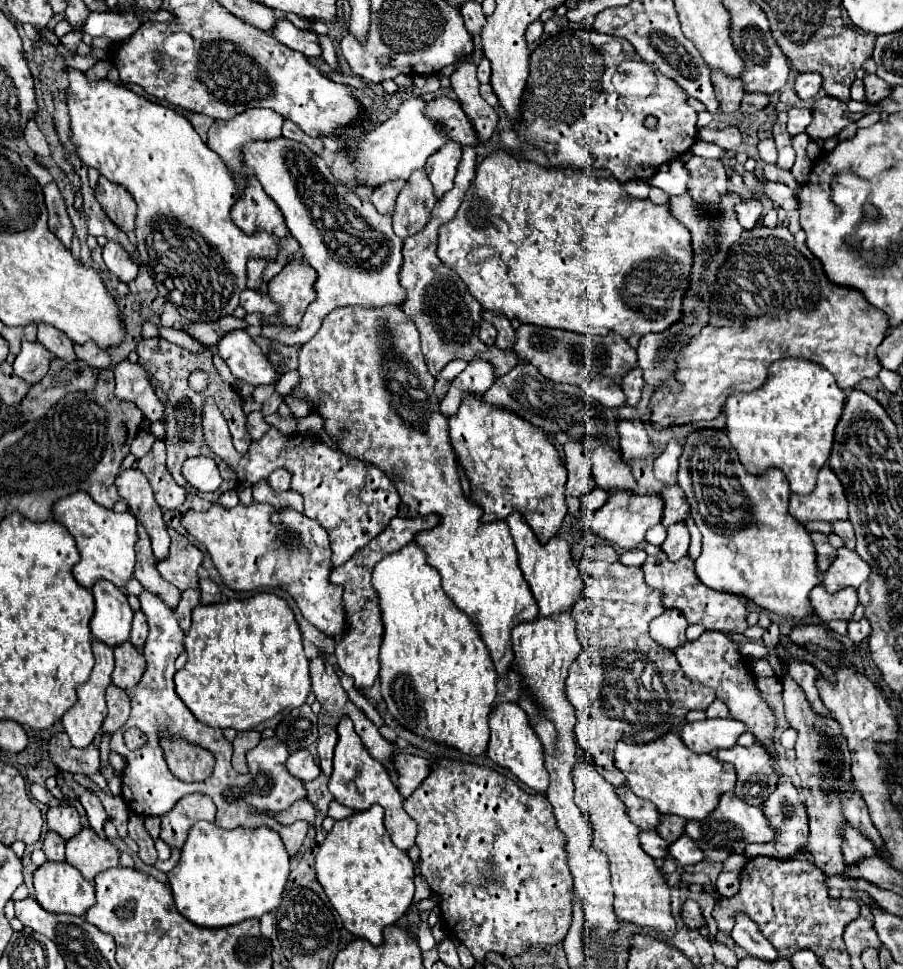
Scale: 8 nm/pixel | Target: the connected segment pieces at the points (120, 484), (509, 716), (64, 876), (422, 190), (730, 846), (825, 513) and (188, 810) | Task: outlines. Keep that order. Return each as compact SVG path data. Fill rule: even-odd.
M130 468L130 470L120 472L114 484L118 488L120 498L130 506L130 512L146 528L156 560L158 562L164 560L168 556L170 536L166 532L166 526L162 520L162 510L152 496L152 488L150 488L146 476L142 476L140 470Z
M502 702L490 712L488 728L490 728L490 744L488 744L486 754L492 758L492 762L510 770L528 788L544 794L548 790L548 772L544 768L544 760L542 760L544 748L542 748L536 732L530 730L526 712L516 702Z
M44 862L34 872L34 892L36 902L54 914L84 916L94 904L94 886L84 880L68 862Z
M424 170L412 172L412 176L406 180L406 186L396 198L396 208L392 214L394 232L400 238L418 234L428 222L434 204L436 198L432 186L428 184L428 174Z
M726 792L724 798L720 798L718 808L700 822L688 822L686 836L696 840L698 848L706 854L706 858L714 862L724 862L730 854L744 854L744 848L752 842L770 842L774 840L776 832L768 824L762 808L744 804L734 792Z
M824 466L818 472L818 484L812 494L790 496L790 514L800 524L812 520L834 522L848 518L848 500L844 494L844 486L830 466Z
M202 794L184 796L168 814L162 816L162 832L160 838L174 848L180 848L188 836L188 830L198 820L214 822L214 802Z

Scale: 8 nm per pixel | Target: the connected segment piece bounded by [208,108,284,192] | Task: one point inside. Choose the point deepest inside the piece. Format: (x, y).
(226, 137)

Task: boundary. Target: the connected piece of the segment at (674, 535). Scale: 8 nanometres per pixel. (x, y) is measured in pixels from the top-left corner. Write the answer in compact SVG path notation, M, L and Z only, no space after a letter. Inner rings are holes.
M674 524L668 528L668 536L660 548L662 548L662 552L666 552L668 560L676 562L686 556L688 546L690 546L690 532L688 532L686 524Z

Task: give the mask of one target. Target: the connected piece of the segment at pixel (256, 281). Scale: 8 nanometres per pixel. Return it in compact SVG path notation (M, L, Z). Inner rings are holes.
M250 260L248 262L248 288L258 288L262 286L262 272L268 266L268 260Z

